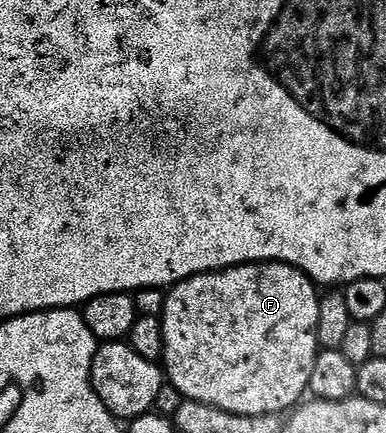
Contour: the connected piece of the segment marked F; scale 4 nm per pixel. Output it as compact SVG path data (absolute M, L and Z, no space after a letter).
M241 263L238 267L227 267L224 271L206 271L203 275L192 275L190 279L174 283L168 288L160 314L163 325L163 374L168 386L179 389L182 399L199 401L203 405L211 405L215 409L223 409L227 413L243 417L280 416L281 411L288 412L296 408L306 398L311 381L311 368L315 366L315 357L319 350L317 326L320 300L318 284L308 275L304 275L298 267L286 263Z

